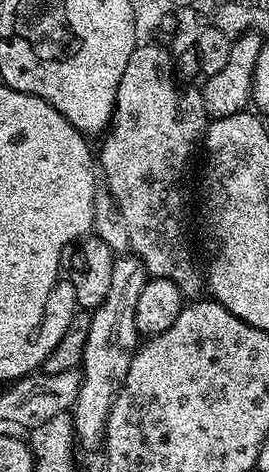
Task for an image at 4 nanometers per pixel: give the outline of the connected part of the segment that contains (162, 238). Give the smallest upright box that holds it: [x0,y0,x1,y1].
[96,40,208,296]

